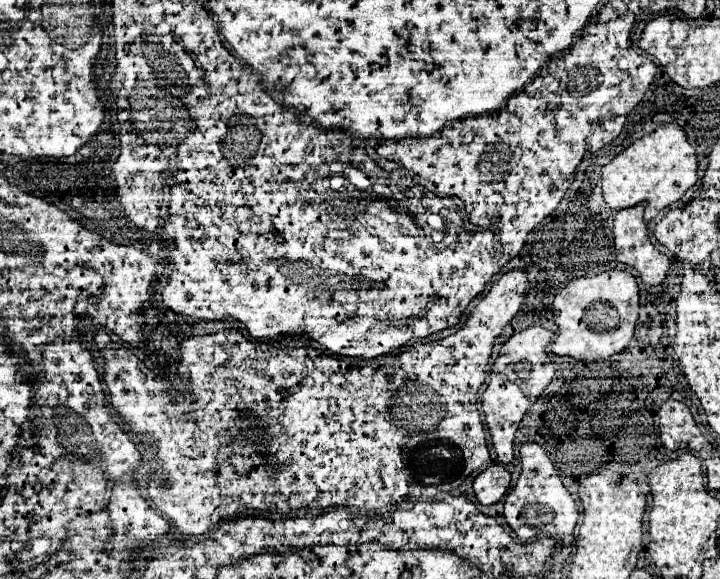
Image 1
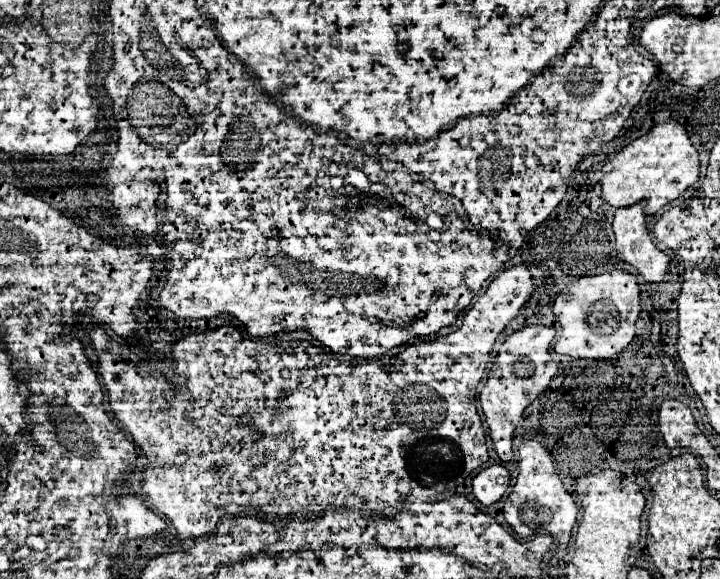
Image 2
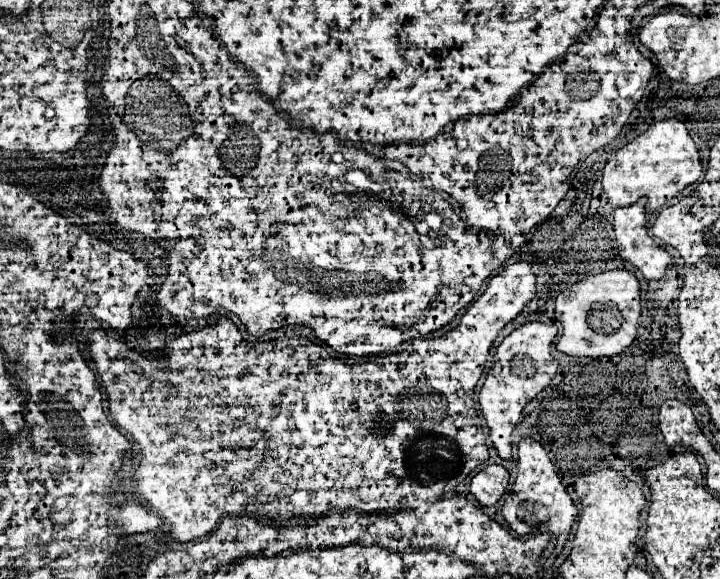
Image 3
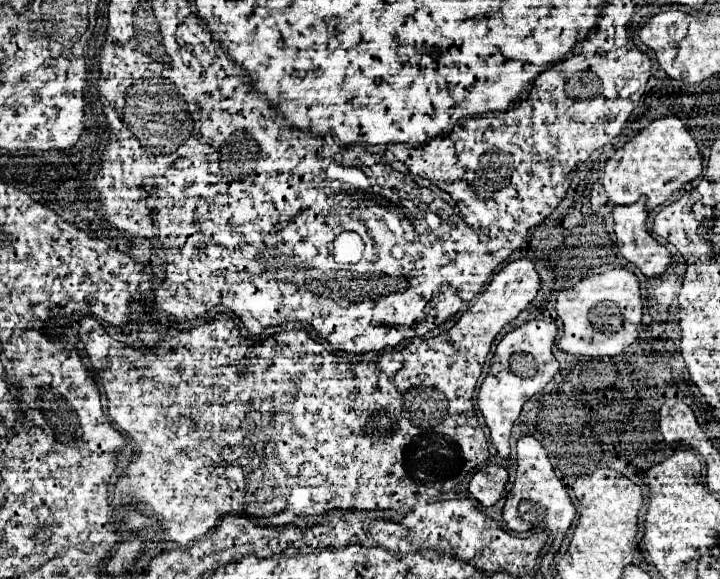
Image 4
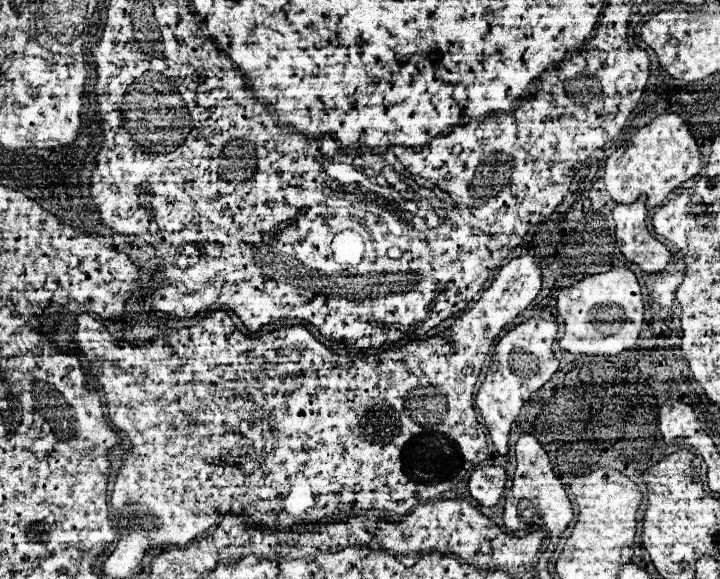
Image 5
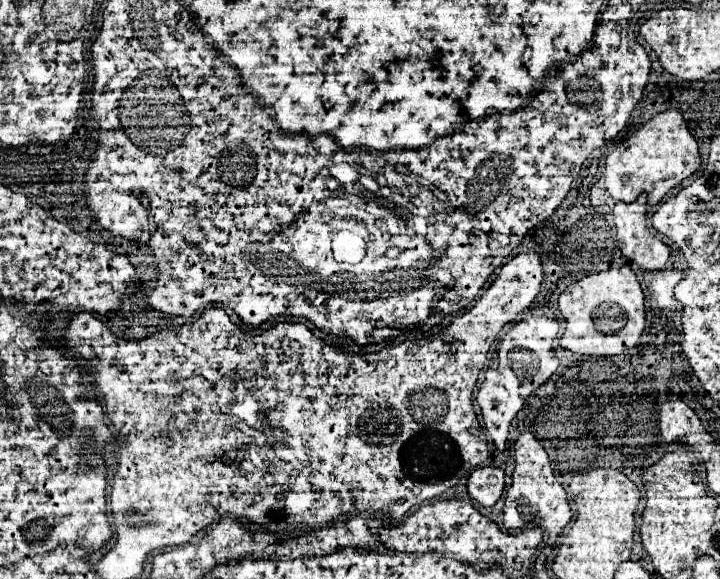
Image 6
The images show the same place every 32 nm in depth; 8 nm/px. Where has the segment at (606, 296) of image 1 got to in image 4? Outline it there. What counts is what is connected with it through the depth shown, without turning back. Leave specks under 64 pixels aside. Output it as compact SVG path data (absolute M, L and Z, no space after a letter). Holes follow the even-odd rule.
M626 268L588 276L558 294L556 312L564 328L562 338L558 342L560 350L594 358L616 356L624 352L630 344L634 344L638 338L638 328L642 322L640 284L636 276Z

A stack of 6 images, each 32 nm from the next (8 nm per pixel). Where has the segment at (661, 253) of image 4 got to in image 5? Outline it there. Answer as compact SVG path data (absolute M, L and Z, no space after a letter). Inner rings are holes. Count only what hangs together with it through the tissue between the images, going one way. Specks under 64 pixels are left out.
M644 196L634 204L616 204L612 214L616 222L616 242L626 260L638 264L644 274L662 272L672 254L646 228Z

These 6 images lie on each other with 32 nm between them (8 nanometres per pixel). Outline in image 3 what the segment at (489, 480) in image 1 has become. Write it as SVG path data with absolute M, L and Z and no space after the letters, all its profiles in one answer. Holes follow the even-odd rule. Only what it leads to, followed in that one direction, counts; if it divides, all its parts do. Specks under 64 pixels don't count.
M486 466L472 478L472 494L482 506L496 504L508 486L508 470L504 466Z

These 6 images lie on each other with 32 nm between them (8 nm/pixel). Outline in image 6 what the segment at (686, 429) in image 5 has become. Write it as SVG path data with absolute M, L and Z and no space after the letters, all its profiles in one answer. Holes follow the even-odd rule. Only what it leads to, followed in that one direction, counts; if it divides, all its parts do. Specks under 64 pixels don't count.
M676 400L676 402L664 402L660 408L660 432L666 444L676 442L678 438L690 436L690 434L700 434L702 424L694 410Z

